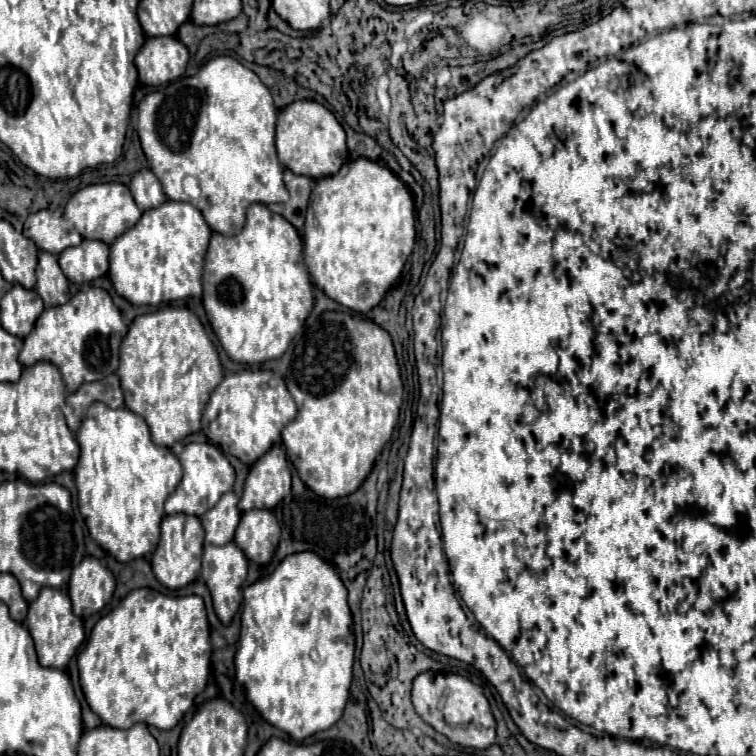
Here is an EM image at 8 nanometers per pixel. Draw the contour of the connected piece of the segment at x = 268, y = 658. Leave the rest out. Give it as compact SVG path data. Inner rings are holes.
M316 552L288 554L270 576L244 588L238 644L236 680L272 726L302 742L340 720L352 684L352 612L338 570Z

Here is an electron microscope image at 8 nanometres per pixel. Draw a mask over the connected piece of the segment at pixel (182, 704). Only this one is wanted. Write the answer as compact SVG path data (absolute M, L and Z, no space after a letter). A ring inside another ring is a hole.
M136 588L96 622L84 650L78 654L80 684L86 702L104 724L114 728L130 728L130 724L144 722L160 730L170 730L193 707L196 694L206 688L210 650L210 626L200 596L166 596L152 588Z

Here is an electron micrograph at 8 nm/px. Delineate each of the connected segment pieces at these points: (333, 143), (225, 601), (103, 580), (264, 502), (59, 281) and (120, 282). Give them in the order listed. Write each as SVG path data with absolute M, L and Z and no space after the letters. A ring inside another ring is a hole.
M296 100L278 112L276 148L278 160L286 168L310 178L330 176L338 172L338 168L348 160L346 134L342 124L328 108L314 100Z
M234 542L224 546L204 546L200 576L208 584L214 610L224 624L232 620L240 606L240 588L244 584L246 570L248 558Z
M86 556L72 572L68 594L74 614L88 618L100 612L112 598L116 588L114 574L98 558Z
M276 444L252 464L246 478L246 492L242 492L238 508L274 508L284 496L291 493L291 483L286 452Z
M40 252L36 266L36 292L42 296L46 306L66 304L68 300L68 280L58 264L58 258L50 252Z
M166 200L162 206L146 210L134 228L110 244L108 276L114 290L136 306L202 296L204 256L210 236L212 230L202 212L188 202Z

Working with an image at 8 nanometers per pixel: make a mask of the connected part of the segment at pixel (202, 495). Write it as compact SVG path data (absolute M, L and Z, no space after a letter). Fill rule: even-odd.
M210 442L186 444L184 452L178 458L180 458L180 464L184 468L184 476L182 476L182 482L178 484L178 488L174 490L174 494L170 494L166 504L164 504L166 514L184 512L184 514L192 514L192 516L202 516L206 510L210 510L218 502L218 498L224 492L232 490L234 468L226 460L226 456Z

